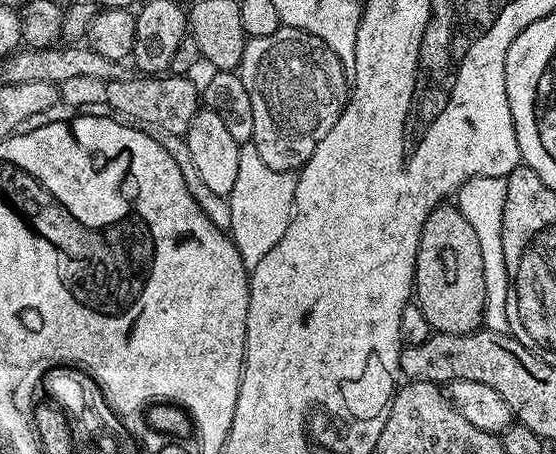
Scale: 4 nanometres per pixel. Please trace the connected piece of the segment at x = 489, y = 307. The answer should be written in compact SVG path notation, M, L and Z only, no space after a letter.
M477 176L467 180L459 189L456 204L472 224L477 234L477 244L481 247L481 263L485 267L485 307L483 308L483 325L498 333L508 332L507 296L511 290L507 283L505 255L501 247L501 219L504 218L505 191L507 182L504 178Z

